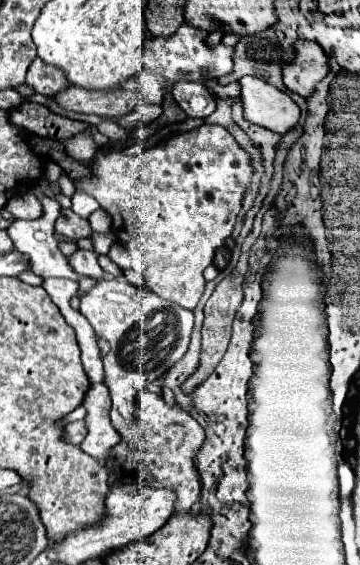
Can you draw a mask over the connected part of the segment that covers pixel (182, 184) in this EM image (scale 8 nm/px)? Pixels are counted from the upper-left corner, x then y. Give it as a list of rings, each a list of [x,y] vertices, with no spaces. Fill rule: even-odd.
[[[205,123],[205,125],[201,125],[201,127],[197,127],[197,129],[193,129],[193,131],[185,131],[185,133],[171,135],[169,139],[159,141],[155,147],[151,147],[151,149],[147,149],[145,153],[139,153],[139,155],[127,155],[127,153],[121,151],[121,149],[107,149],[107,151],[105,151],[105,149],[99,149],[91,159],[83,159],[83,161],[79,161],[79,163],[85,165],[85,167],[91,167],[91,169],[89,169],[89,175],[85,175],[85,177],[73,181],[75,191],[77,191],[77,193],[87,193],[87,195],[95,197],[95,199],[99,201],[101,209],[105,209],[105,211],[111,215],[113,225],[115,225],[115,237],[117,237],[117,241],[119,241],[123,247],[127,247],[129,253],[131,253],[131,263],[133,263],[131,269],[137,271],[139,275],[143,275],[143,277],[147,279],[147,287],[149,287],[153,293],[157,293],[157,295],[165,297],[167,301],[173,301],[173,303],[177,303],[177,305],[181,305],[181,307],[185,307],[185,309],[195,309],[197,303],[199,303],[199,299],[201,299],[201,295],[203,295],[203,287],[205,287],[203,269],[205,269],[207,265],[211,265],[213,255],[215,255],[215,249],[221,247],[221,245],[225,243],[225,239],[231,235],[233,225],[235,225],[235,217],[237,217],[237,213],[239,213],[239,209],[241,209],[241,199],[243,199],[243,193],[245,193],[247,183],[249,183],[251,173],[253,173],[249,155],[237,145],[237,141],[231,137],[231,133],[229,133],[225,127],[221,127],[221,125],[207,125],[207,123]]]

